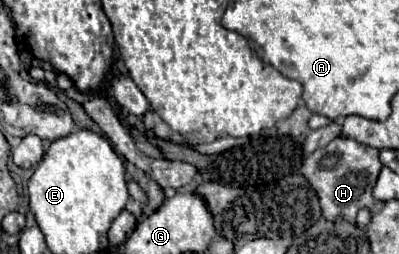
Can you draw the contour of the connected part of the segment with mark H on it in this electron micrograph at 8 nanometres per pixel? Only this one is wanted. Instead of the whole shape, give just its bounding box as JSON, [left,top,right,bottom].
[302,137,382,221]

